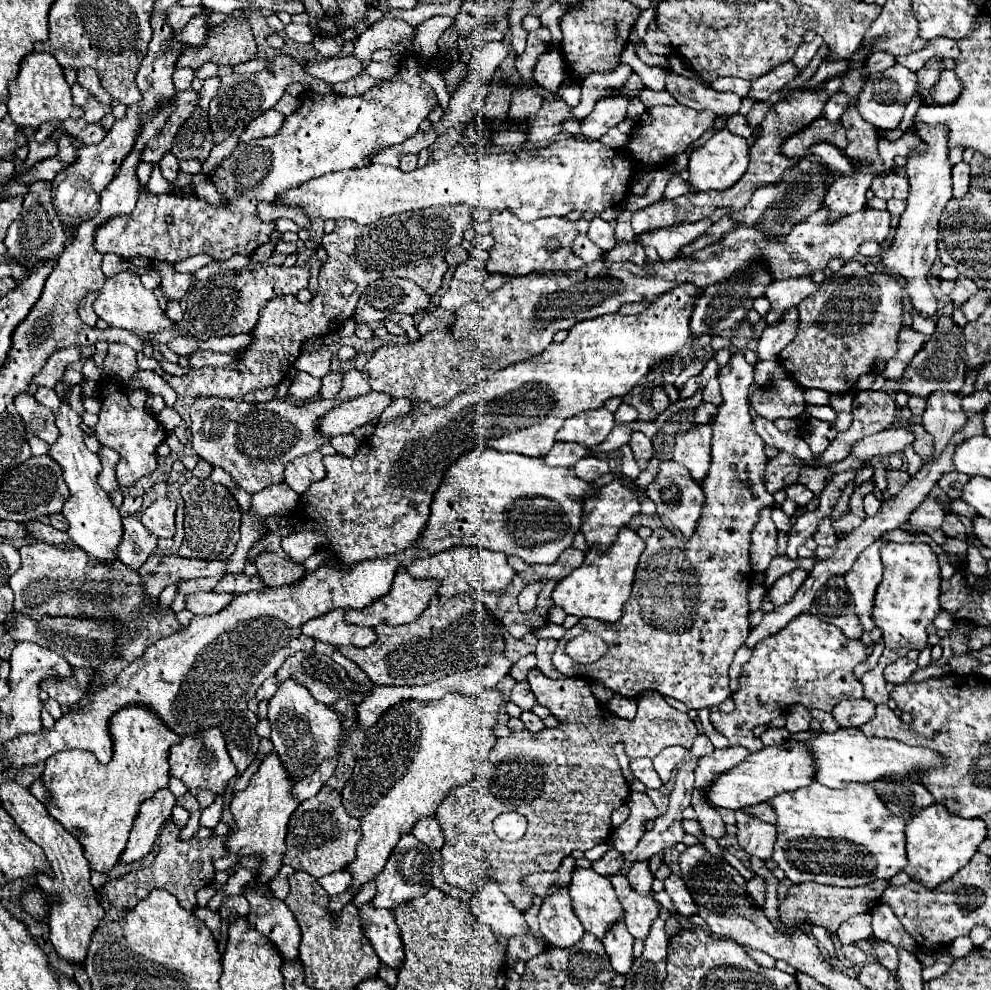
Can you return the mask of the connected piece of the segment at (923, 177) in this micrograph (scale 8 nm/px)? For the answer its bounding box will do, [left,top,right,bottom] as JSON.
[881,124,951,318]

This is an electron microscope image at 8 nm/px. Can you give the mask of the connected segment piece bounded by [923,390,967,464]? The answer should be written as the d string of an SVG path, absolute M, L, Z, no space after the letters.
M933 392L923 412L923 426L935 438L935 450L933 456L923 460L923 464L939 458L943 448L947 448L951 436L959 432L965 424L967 418L961 412L961 398L955 392Z

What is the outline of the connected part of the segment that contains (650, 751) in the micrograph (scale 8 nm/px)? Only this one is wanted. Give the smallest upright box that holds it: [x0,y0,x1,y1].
[435,668,699,910]

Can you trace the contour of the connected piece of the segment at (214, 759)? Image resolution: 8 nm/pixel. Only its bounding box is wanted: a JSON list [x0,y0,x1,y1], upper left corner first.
[169,726,237,794]

